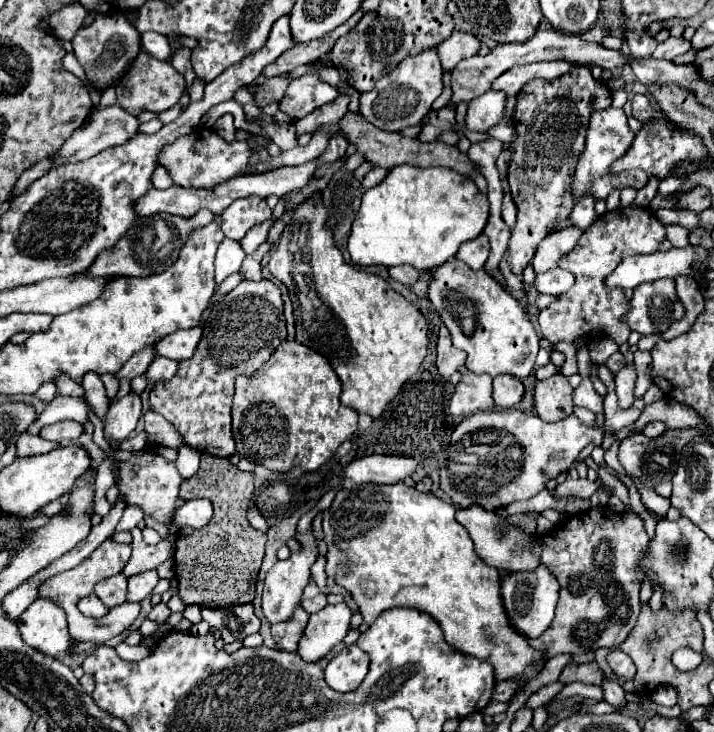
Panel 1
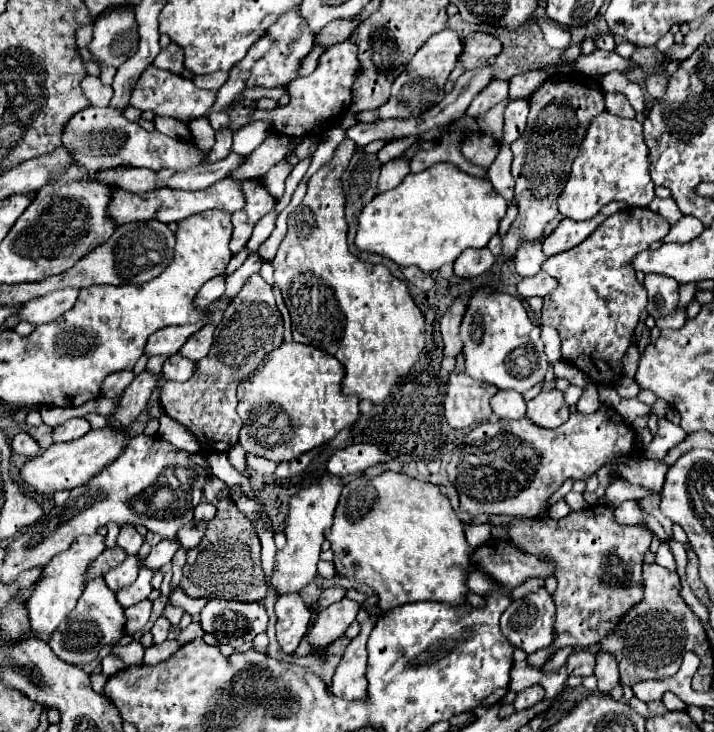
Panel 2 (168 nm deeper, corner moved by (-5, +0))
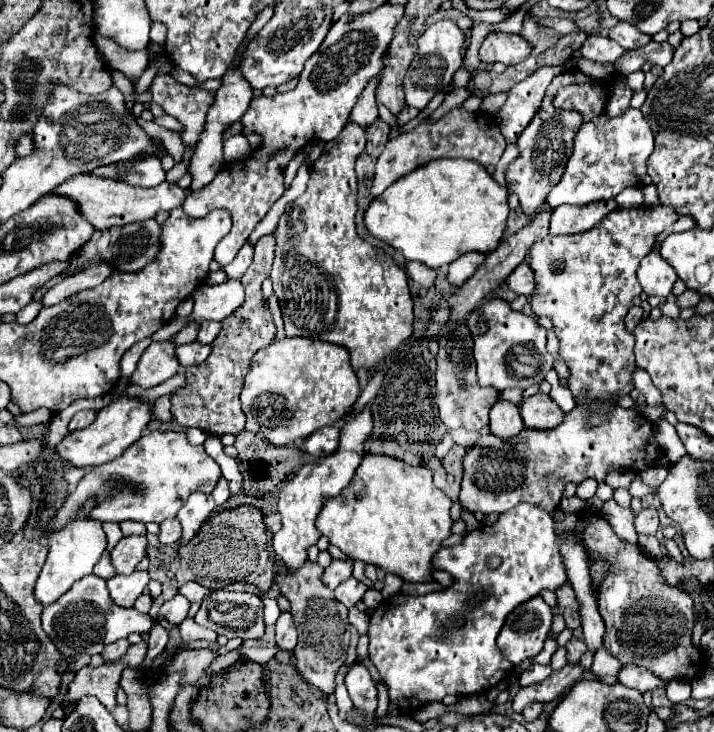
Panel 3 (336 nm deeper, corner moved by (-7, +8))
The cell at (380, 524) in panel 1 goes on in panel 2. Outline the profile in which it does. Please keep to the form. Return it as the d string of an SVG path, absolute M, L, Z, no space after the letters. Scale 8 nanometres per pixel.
M383 472L373 480L363 476L353 478L343 488L333 526L325 532L325 538L331 542L331 550L335 552L333 562L341 576L375 588L381 612L405 602L421 600L447 602L451 606L465 602L463 598L469 592L465 584L465 570L471 564L473 548L465 540L463 522L453 512L451 502L431 482L423 482L399 472Z

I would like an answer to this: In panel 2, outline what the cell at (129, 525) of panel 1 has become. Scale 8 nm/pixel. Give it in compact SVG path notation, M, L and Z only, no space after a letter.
M99 534L93 536L79 536L67 552L57 554L45 568L43 576L37 582L37 588L33 590L33 596L29 598L27 610L29 610L29 620L33 626L33 632L41 638L49 638L55 628L67 618L67 614L75 608L79 596L83 594L85 588L85 574L93 560L105 550L105 538Z

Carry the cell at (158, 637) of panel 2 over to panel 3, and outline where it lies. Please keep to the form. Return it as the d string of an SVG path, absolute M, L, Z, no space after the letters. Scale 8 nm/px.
M155 622L153 624L153 628L151 628L151 632L149 632L149 652L147 652L147 658L145 658L145 662L143 662L143 668L147 666L147 664L153 664L153 660L165 650L165 644L167 644L167 638L169 638L169 632L159 624L159 622Z

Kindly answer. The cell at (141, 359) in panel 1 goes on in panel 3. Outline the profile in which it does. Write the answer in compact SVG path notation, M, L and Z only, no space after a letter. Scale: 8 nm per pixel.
M227 280L217 286L201 284L193 292L193 296L195 296L195 308L187 316L187 324L191 324L191 322L203 324L207 320L219 322L225 316L229 316L231 312L235 312L235 308L239 308L239 304L243 304L245 292L243 292L243 286L239 280Z

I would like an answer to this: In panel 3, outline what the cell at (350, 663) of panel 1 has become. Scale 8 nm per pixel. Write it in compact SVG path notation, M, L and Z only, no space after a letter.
M353 664L345 676L345 686L353 700L355 710L363 712L365 716L375 716L377 710L377 688L369 676L369 670L363 664Z

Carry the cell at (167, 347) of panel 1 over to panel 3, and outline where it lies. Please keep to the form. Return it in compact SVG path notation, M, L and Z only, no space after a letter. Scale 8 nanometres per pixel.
M207 321L201 324L199 328L199 334L197 334L197 340L201 344L211 344L215 340L215 336L221 331L221 322Z

